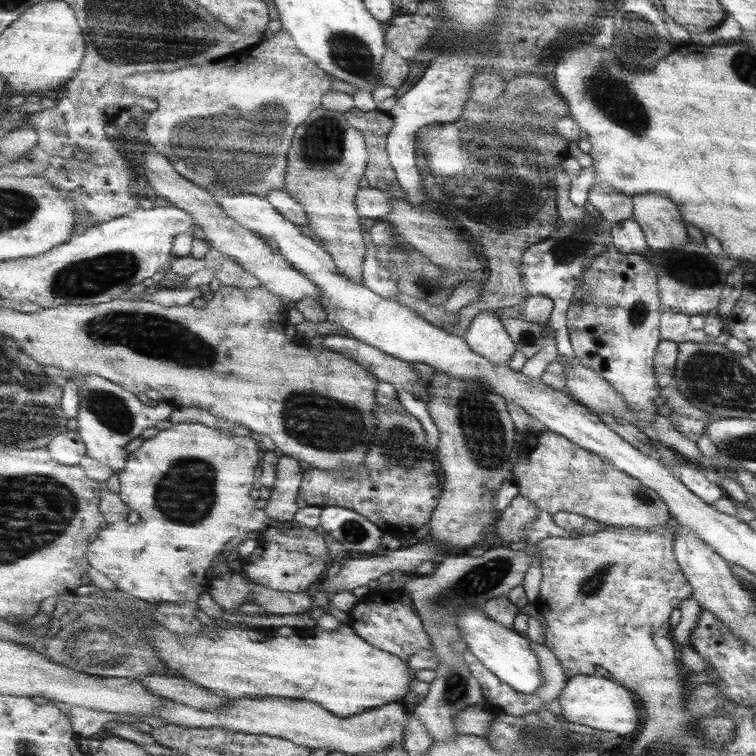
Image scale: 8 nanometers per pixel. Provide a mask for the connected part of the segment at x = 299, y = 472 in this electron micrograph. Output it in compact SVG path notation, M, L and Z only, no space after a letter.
M291 456L279 458L279 480L273 488L271 500L265 504L267 516L273 520L273 524L285 524L293 522L295 514L301 510L297 506L299 490L305 482L307 466Z

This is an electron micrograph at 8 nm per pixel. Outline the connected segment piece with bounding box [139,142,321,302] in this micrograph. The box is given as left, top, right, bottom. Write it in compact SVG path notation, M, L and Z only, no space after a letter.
M139 142L139 146L143 146L143 152L145 152L145 164L143 164L145 180L151 182L151 186L157 190L157 194L161 198L175 204L177 208L187 210L193 216L193 220L205 232L205 240L209 240L213 250L219 250L219 252L227 254L229 258L235 258L235 262L239 262L239 266L243 266L247 272L253 272L261 280L263 286L267 286L273 294L281 296L285 302L301 302L305 298L317 298L317 300L321 298L321 292L315 286L315 282L311 282L301 270L295 270L283 258L283 254L277 256L275 250L271 248L271 244L265 242L265 238L261 238L257 232L241 226L235 218L231 218L207 188L201 188L199 184L191 182L181 172L177 172L173 162L167 160L161 152L157 152L151 144Z

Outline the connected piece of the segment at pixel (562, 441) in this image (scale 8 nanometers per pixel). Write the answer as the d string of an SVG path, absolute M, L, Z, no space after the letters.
M545 430L537 434L537 444L533 444L533 448L523 448L513 466L513 476L519 496L539 504L541 510L549 512L549 516L555 512L571 512L599 526L637 530L653 530L655 526L671 524L669 508L653 490L641 486L631 476L615 470L603 458L585 452L555 432Z

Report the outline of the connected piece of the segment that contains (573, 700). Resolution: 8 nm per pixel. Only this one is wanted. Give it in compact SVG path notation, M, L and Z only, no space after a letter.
M573 676L567 680L561 696L561 712L563 718L571 724L583 724L601 732L615 732L617 736L629 736L639 726L639 702L635 696L619 682L599 678L599 676Z

